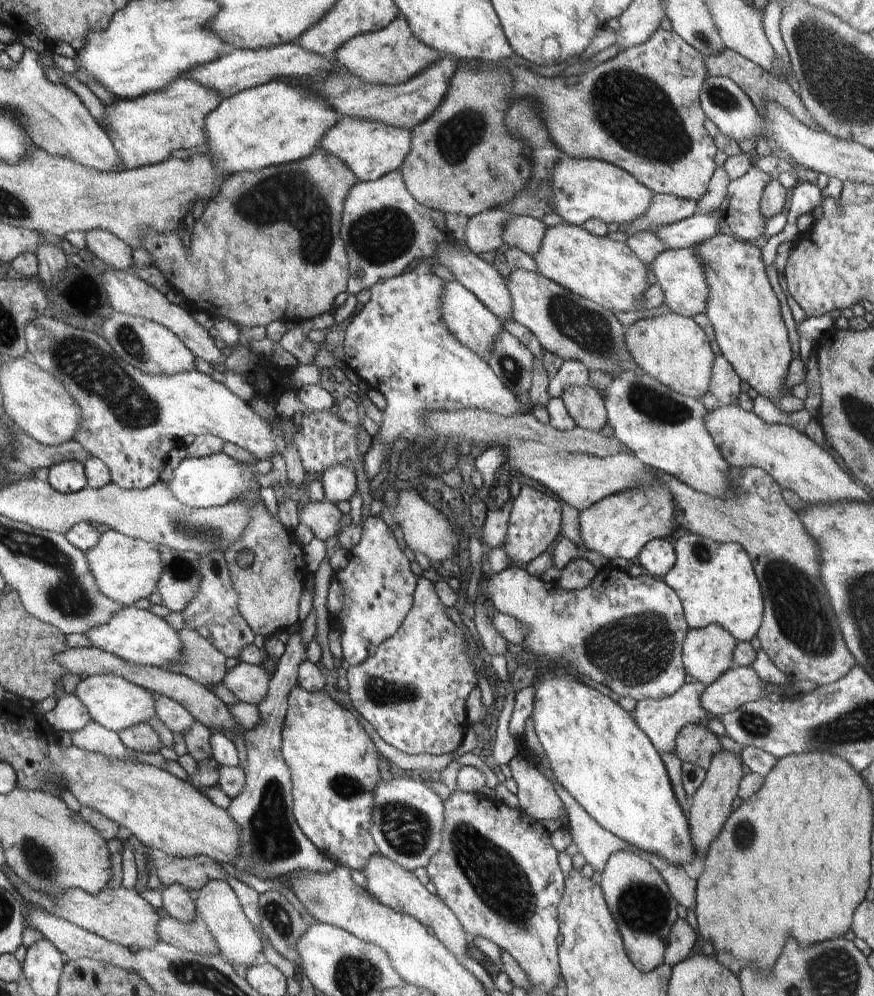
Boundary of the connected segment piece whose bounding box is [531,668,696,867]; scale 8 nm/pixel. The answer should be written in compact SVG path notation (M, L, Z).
M552 669L547 673L543 673L539 677L537 676L537 679L531 686L534 689L534 702L531 717L534 721L535 733L545 750L545 756L550 762L555 778L570 793L570 796L572 796L572 798L574 798L574 800L602 826L602 828L605 828L608 832L614 834L614 836L630 843L635 851L644 851L645 853L659 856L660 859L665 860L668 864L678 865L679 867L683 867L684 864L691 862L696 856L696 852L691 843L691 834L689 833L686 812L684 812L681 804L676 800L670 779L668 778L664 763L661 759L661 754L654 748L648 736L640 730L640 727L636 724L636 721L630 717L629 713L617 702L612 701L610 697L602 695L602 693L596 689L578 681L578 679L570 675L566 669Z

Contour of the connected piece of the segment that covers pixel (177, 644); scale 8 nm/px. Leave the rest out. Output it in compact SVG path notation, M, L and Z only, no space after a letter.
M134 605L122 607L105 625L89 629L85 635L91 640L92 647L119 656L122 660L135 665L152 665L168 668L183 663L182 645L177 630L146 609L138 609Z

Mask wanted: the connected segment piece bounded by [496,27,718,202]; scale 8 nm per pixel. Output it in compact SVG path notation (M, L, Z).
M660 27L646 42L624 49L624 51L618 53L616 57L600 63L594 68L592 67L584 74L571 77L562 77L556 71L554 74L551 74L550 71L545 71L539 75L533 73L530 69L527 70L527 68L522 65L517 65L511 60L500 61L496 65L506 67L513 76L513 96L511 98L516 100L520 97L528 97L537 102L545 126L546 124L552 125L547 131L553 143L556 143L560 148L562 154L566 154L575 159L598 159L599 161L609 162L629 172L632 176L635 176L636 180L639 180L646 188L653 190L655 193L674 195L698 202L700 198L702 198L702 195L708 190L709 182L717 169L714 163L714 156L716 156L718 149L704 127L705 114L699 101L699 94L701 86L704 84L705 79L709 77L709 74L705 60L703 59L703 54L700 54L698 50L692 48L692 46L674 31L666 31Z

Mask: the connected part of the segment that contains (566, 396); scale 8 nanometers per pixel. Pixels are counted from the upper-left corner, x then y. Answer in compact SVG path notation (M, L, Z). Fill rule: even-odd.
M588 385L567 386L560 397L576 427L600 433L607 425L607 412L602 395Z

